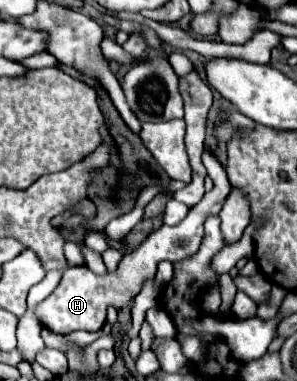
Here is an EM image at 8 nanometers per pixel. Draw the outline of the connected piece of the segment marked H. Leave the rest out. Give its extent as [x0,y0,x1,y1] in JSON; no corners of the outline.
[34,148,232,334]

